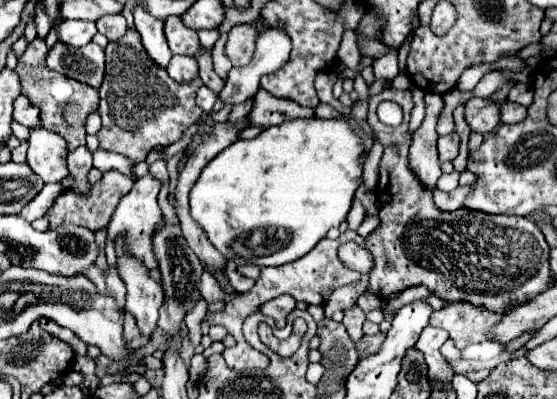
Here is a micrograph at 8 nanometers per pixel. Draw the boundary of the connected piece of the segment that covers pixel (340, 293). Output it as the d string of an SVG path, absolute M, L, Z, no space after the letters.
M363 277L363 279L359 279L357 283L351 283L351 285L343 285L343 287L339 287L339 289L335 289L333 291L333 295L329 297L329 301L325 303L325 315L327 317L331 317L337 309L349 309L351 307L351 303L353 301L357 301L357 297L361 295L361 293L365 293L367 291L367 287L369 287L369 281Z

